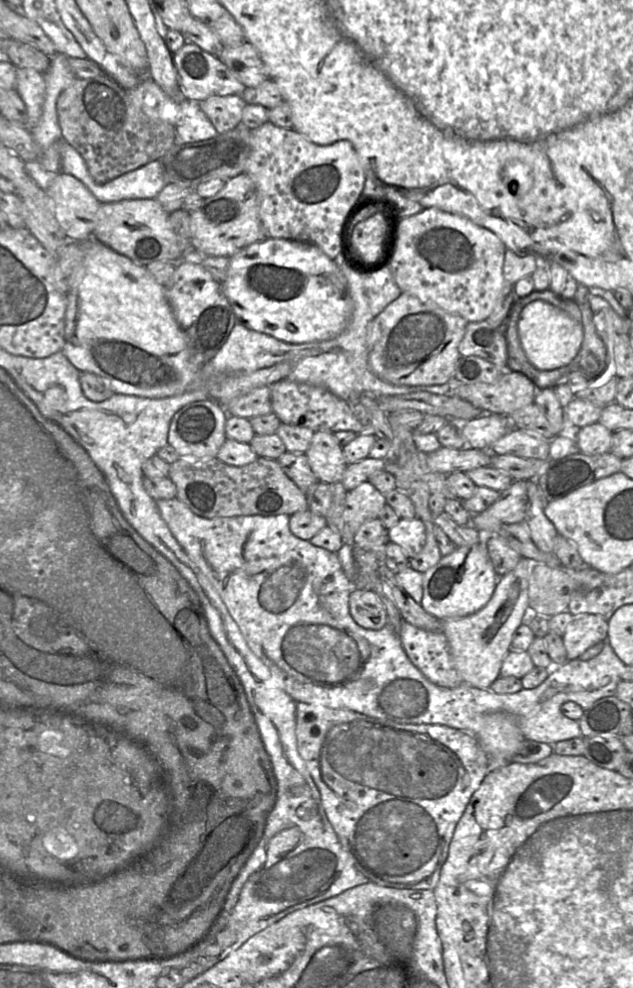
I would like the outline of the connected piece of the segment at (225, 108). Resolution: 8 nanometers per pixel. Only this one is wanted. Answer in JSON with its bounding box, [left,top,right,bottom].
[200,95,246,134]

